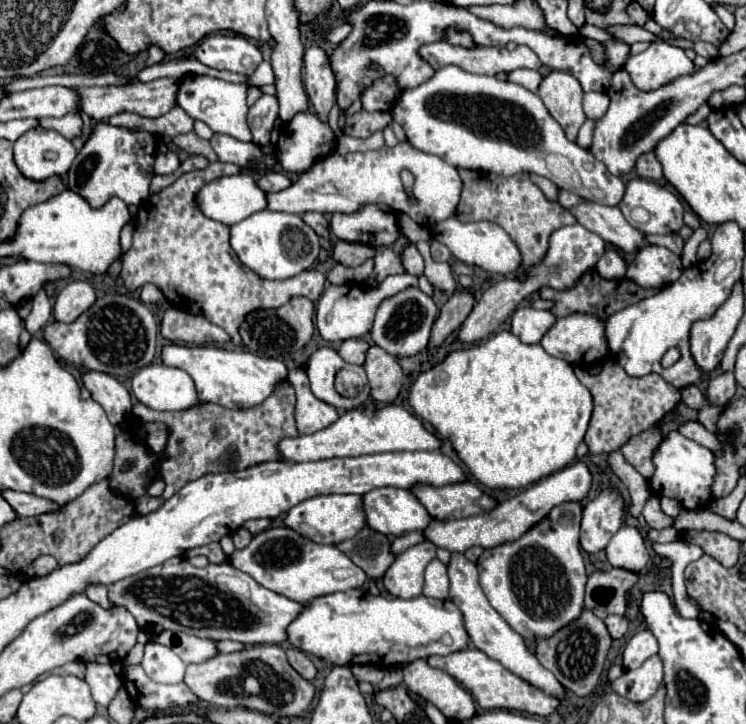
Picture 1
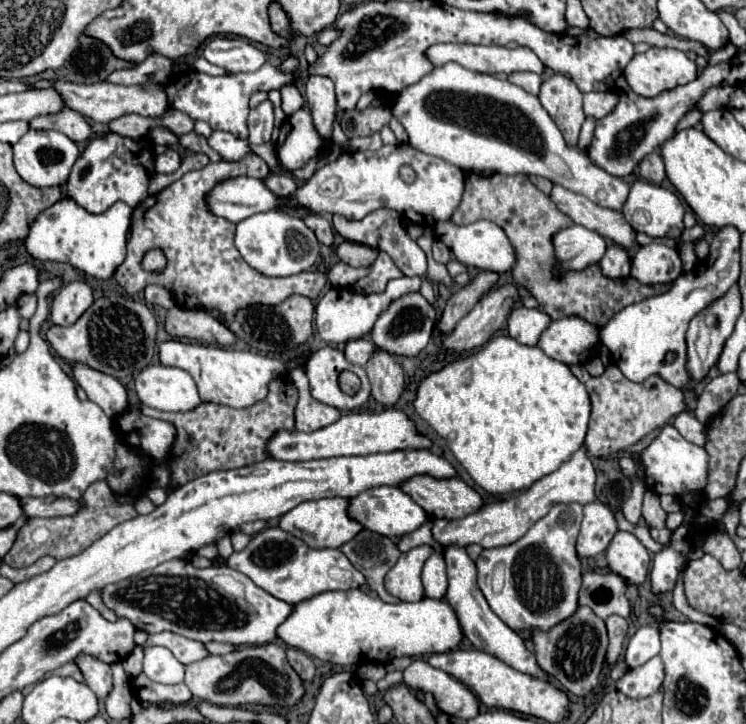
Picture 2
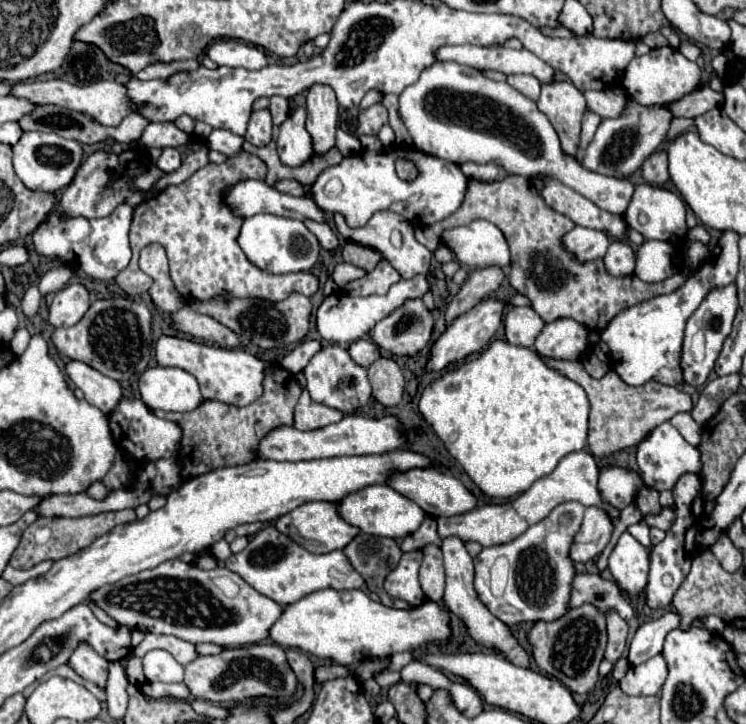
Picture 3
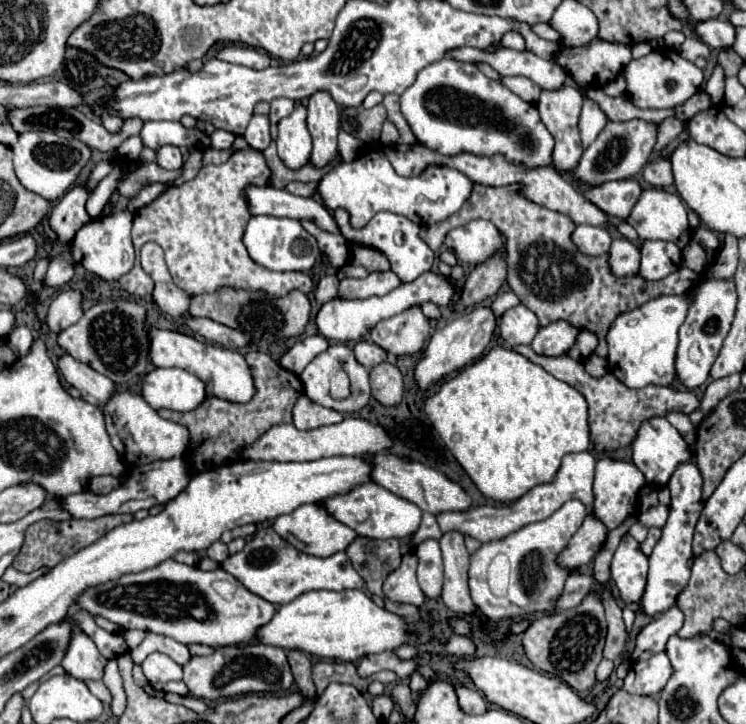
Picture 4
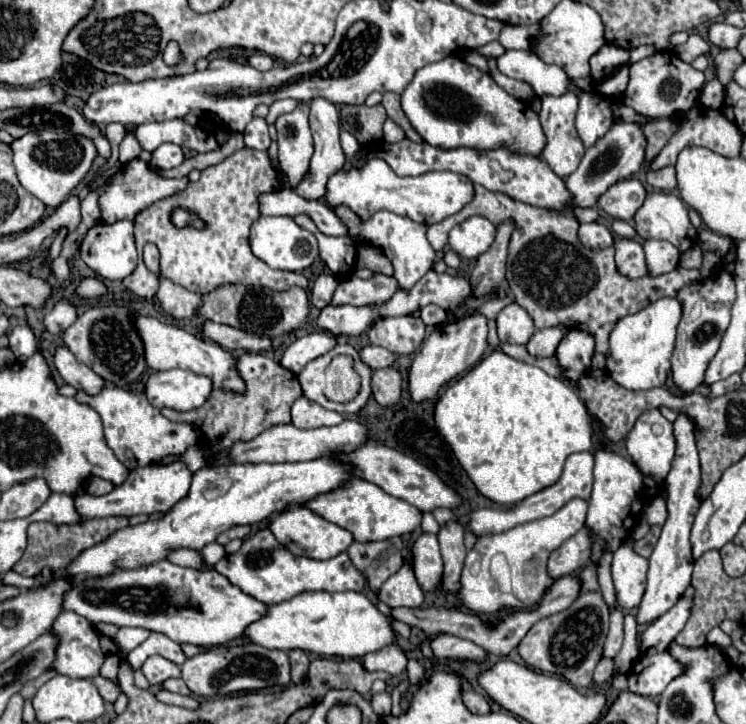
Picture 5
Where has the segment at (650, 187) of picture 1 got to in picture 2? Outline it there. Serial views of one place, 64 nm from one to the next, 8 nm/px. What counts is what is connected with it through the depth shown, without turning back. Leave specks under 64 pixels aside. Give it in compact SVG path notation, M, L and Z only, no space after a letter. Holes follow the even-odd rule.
M636 180L630 186L628 200L622 206L622 214L636 232L644 232L648 236L678 238L684 230L684 206L680 198L674 192L646 180ZM638 210L650 214L648 224L632 222L632 214Z

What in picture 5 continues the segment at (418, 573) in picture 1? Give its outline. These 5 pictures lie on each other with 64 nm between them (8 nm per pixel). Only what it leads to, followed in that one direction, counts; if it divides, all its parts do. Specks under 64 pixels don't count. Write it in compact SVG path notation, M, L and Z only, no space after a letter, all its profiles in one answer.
M406 560L404 566L392 574L384 584L378 594L382 602L386 602L390 608L394 606L408 606L408 608L418 608L424 602L424 592L418 586L414 578L414 570L410 562Z

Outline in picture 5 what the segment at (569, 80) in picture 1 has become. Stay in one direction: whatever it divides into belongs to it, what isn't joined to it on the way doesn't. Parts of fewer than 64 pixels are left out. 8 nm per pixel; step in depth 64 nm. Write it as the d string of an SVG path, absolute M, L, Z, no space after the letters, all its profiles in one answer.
M568 90L562 96L542 96L542 110L540 110L540 122L544 128L544 134L548 138L548 146L544 148L542 158L548 162L548 166L552 166L552 170L560 176L566 178L568 174L572 174L576 170L576 166L580 164L580 158L584 156L584 146L576 134L576 126L574 126L574 118L576 118L576 110L578 110L578 94Z

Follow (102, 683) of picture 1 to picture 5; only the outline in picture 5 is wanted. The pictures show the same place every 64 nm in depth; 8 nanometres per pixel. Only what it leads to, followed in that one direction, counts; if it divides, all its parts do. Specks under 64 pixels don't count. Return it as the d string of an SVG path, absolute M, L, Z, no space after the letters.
M62 612L52 626L54 634L60 634L60 646L56 650L56 662L52 664L64 676L70 678L94 678L104 662L98 634L92 624L76 612Z

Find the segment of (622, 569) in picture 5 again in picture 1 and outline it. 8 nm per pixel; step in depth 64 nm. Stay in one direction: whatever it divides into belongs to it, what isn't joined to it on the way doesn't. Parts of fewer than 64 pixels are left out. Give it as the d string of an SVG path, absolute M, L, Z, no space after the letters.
M622 526L606 546L606 556L612 566L626 570L644 570L650 554L636 526Z

